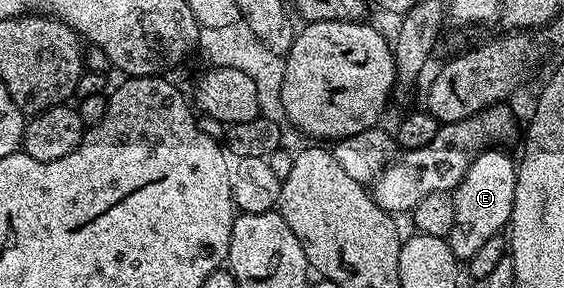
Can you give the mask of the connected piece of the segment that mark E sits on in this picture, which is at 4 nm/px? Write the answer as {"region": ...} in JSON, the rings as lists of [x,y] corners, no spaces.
{"region":[[[499,148],[483,151],[473,160],[473,164],[469,164],[465,176],[453,191],[455,215],[453,228],[446,237],[455,258],[471,259],[489,240],[489,236],[500,233],[510,223],[516,169],[516,159],[511,159],[507,152]]]}

